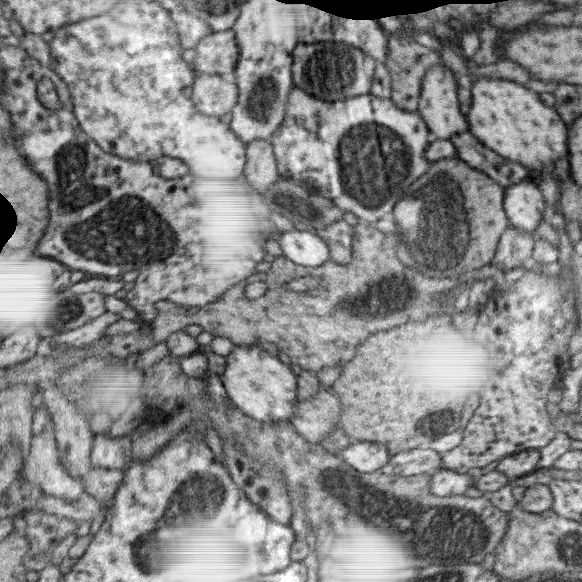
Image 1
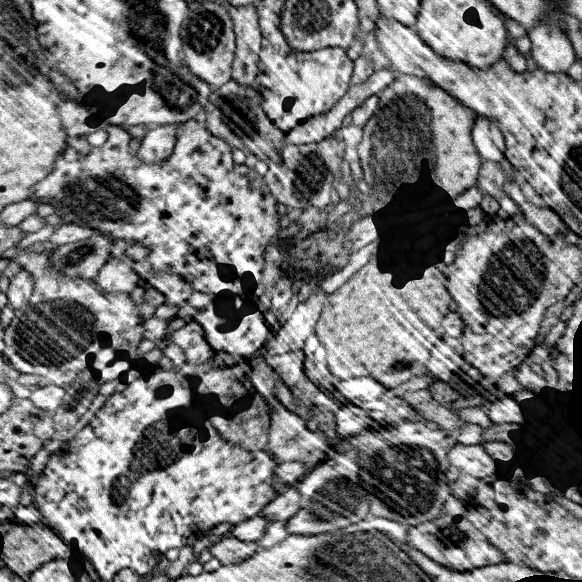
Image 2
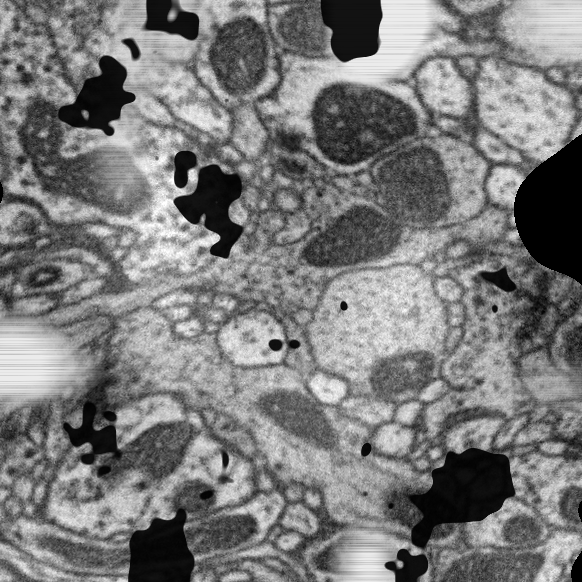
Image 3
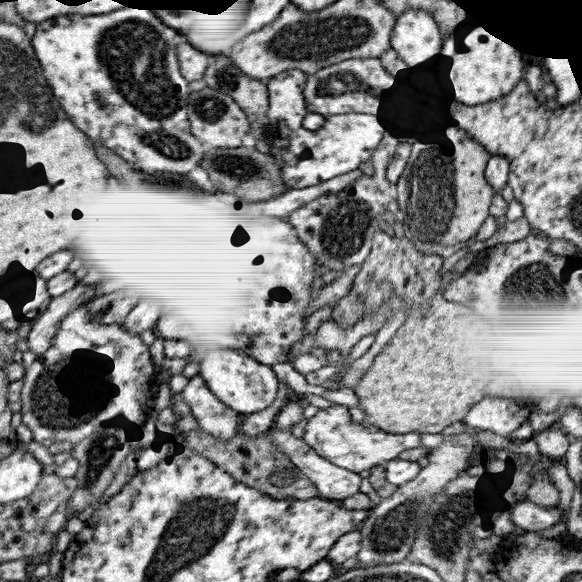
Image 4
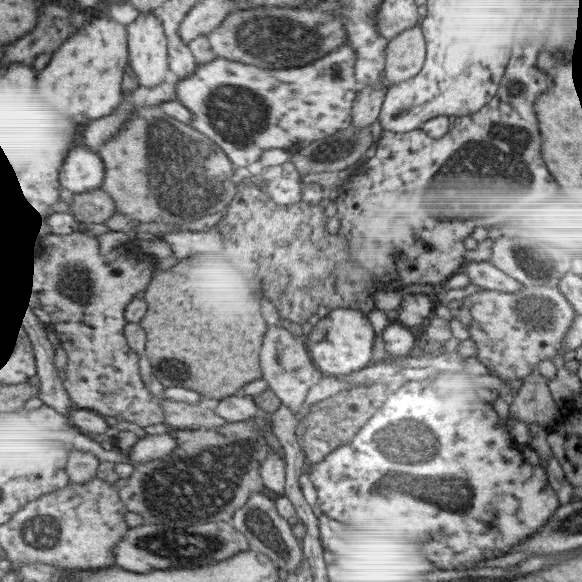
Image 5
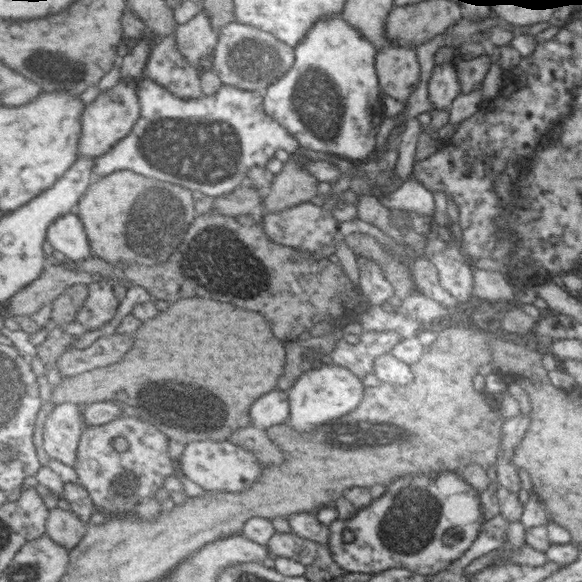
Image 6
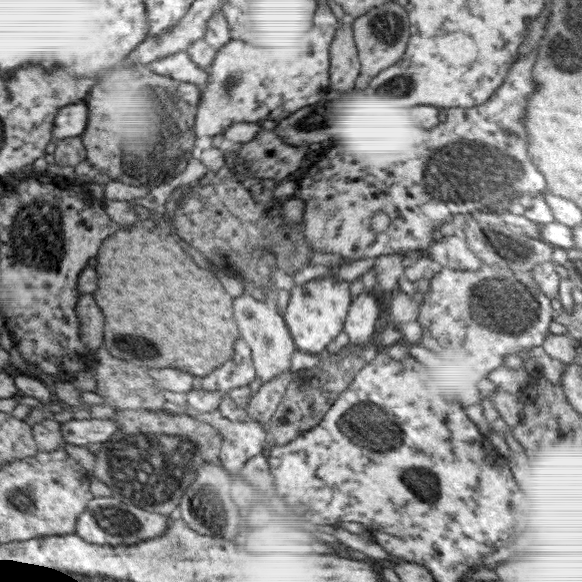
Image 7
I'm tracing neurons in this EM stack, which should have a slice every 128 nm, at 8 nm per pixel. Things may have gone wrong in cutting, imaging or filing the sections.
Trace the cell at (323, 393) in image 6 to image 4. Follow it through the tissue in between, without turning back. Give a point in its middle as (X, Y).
(245, 384)

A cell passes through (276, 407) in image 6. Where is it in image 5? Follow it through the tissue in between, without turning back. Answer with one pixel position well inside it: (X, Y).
(237, 408)

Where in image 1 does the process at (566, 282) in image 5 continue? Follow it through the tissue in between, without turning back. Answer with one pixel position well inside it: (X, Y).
(21, 345)

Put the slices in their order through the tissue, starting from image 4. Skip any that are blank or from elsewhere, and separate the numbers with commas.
4, 2, 7, 5, 1, 3, 6

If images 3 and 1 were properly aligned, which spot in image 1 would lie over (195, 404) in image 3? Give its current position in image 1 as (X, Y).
(215, 464)

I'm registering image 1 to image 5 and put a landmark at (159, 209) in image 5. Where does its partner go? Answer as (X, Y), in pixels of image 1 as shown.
(463, 250)

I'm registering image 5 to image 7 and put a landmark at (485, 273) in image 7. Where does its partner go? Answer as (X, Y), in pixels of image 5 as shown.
(509, 283)

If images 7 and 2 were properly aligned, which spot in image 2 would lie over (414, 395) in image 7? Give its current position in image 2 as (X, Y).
(129, 408)

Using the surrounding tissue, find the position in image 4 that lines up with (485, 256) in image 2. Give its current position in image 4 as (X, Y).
(504, 286)

